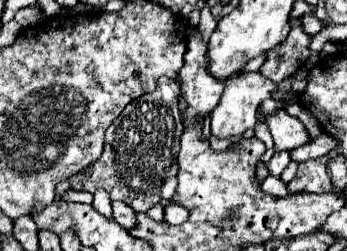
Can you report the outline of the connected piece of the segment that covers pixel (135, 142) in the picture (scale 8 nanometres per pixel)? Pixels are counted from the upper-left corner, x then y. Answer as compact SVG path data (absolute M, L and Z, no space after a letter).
M165 78L165 86L157 86L153 92L147 92L127 104L119 118L115 118L105 132L105 150L101 158L89 168L61 182L59 194L71 188L87 192L103 188L111 200L123 200L137 212L147 212L151 206L159 204L161 184L167 178L177 176L179 138L183 134L183 120L179 116L181 112L177 102L179 84L171 78Z

